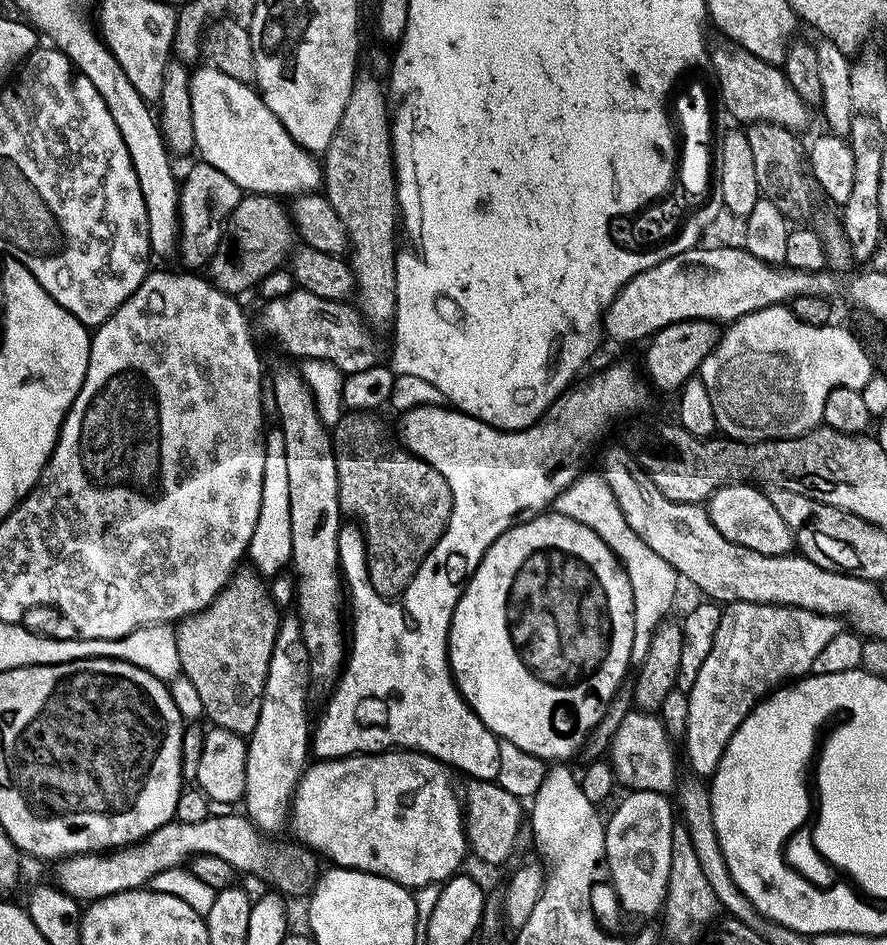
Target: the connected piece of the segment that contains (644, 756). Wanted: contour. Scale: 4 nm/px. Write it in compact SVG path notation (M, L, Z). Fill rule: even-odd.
M633 710L622 718L622 726L612 739L610 765L615 779L625 784L625 789L637 792L671 793L677 787L676 752L672 749L673 737L664 729L659 715L648 710Z

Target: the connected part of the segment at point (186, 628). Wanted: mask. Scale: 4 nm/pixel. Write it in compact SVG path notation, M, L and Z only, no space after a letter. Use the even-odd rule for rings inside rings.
M244 567L202 611L185 616L175 629L181 673L198 690L205 717L212 719L215 727L247 738L258 726L266 670L282 616L276 613L267 583L251 567Z

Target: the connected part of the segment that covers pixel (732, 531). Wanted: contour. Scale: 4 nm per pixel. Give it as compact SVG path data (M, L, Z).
M752 482L727 484L718 489L706 502L708 517L718 532L730 542L738 546L746 546L746 550L758 550L758 554L783 556L794 548L792 531L786 522L782 522L778 510L770 502L767 491Z

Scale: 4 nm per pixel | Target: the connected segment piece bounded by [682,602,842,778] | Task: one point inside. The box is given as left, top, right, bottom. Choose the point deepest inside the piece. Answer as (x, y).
(759, 647)

